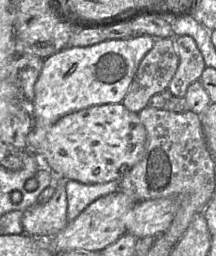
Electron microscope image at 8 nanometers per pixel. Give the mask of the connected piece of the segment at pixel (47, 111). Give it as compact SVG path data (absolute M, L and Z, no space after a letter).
M149 35L129 39L104 40L86 47L65 47L44 59L43 67L34 86L34 99L30 106L33 124L27 137L27 150L45 162L46 135L61 117L94 105L122 103L143 57L152 49L155 39Z

